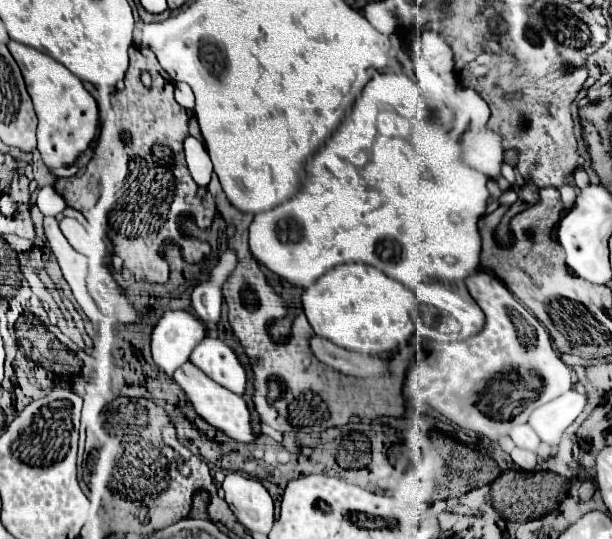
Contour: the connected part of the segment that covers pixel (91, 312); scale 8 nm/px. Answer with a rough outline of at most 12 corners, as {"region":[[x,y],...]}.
{"region":[[44,217],[50,249],[78,305],[94,325],[102,321],[88,295],[86,257],[72,249],[56,217]]}

